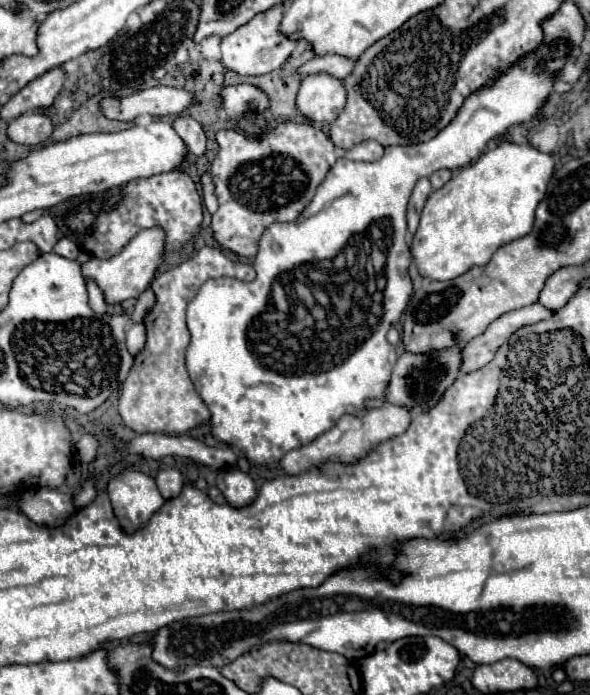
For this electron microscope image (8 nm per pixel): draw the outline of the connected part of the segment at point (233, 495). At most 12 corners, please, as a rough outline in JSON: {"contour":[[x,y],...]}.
{"contour":[[235,467],[217,475],[217,487],[233,507],[257,495],[253,479]]}

